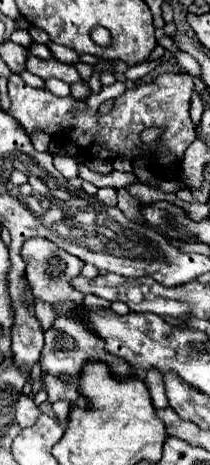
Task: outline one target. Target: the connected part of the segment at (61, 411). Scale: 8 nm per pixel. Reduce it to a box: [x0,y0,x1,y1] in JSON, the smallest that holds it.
[52,402,70,426]

